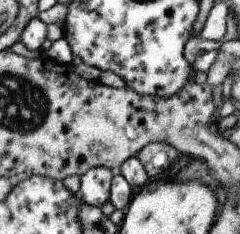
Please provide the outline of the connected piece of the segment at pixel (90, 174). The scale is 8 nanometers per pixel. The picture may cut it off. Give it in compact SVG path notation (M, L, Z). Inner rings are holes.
M94 167L81 176L78 197L82 203L101 207L109 200L114 172L106 167Z

